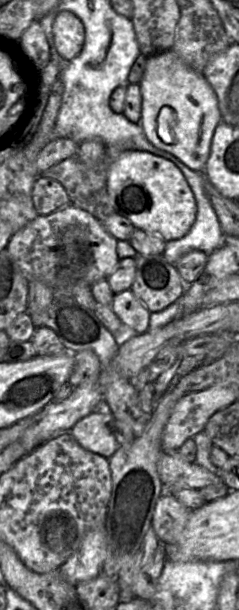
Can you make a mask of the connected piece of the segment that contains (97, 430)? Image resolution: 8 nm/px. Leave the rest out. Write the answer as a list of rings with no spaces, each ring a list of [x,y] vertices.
[[[96,410],[78,421],[70,433],[85,450],[109,459],[119,446],[112,420],[108,411]]]

